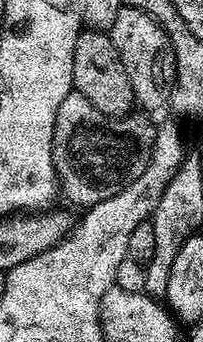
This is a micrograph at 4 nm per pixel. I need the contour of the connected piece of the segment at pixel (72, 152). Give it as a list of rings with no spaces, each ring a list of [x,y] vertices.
[[[71,91],[56,111],[56,123],[52,131],[52,163],[57,188],[74,205],[89,207],[112,199],[128,183],[132,183],[150,161],[154,151],[156,129],[142,117],[130,115],[125,118],[126,133],[117,137],[109,129],[107,118],[77,93]]]

